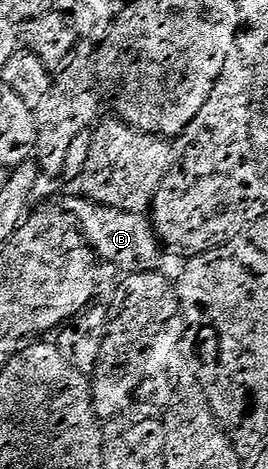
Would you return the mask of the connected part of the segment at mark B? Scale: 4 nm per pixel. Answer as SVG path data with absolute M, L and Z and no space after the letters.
M75 195L66 197L61 202L59 211L76 225L97 261L105 260L106 263L121 268L121 273L124 274L150 272L157 267L162 246L147 215L96 204L83 195Z

